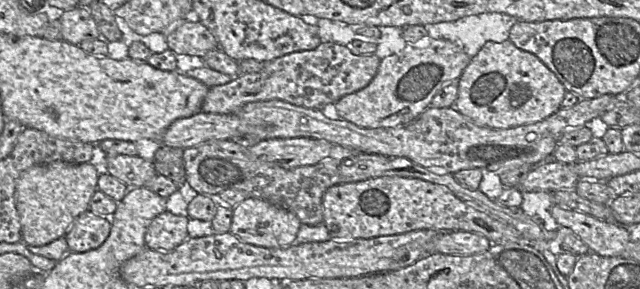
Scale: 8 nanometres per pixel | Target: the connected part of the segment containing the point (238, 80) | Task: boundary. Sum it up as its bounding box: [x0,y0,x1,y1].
[201,42,380,114]

